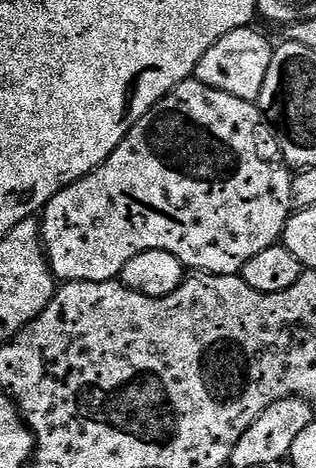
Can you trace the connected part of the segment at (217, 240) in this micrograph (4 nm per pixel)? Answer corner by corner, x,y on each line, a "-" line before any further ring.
189,79
182,82
178,87
174,87
170,92
162,98
155,107
151,109
146,115
142,115
142,119
138,119
138,123
134,123
134,127
128,130
128,134
122,139
122,143
114,150
97,167
94,172
88,173
82,179
78,179
74,183
70,183
62,191
58,191
58,195
54,195
50,199
50,203
44,206
42,210
42,236
44,239
44,248
48,254
48,266
52,268
52,273
55,275
57,282
63,283
65,281
114,281
119,278
120,272
126,267
126,263
130,263
130,259
134,259
134,255
142,255
142,251
170,251
170,255
174,255
184,264
185,270
195,271
198,273
216,273
220,277
230,277
239,274
247,261
254,259
254,255
258,255
258,251
266,251
266,247
277,244
283,238
284,228
288,222
288,218
294,212
292,204
292,179
293,174
290,172
287,164
281,163
279,160
267,161
264,158
264,153
260,150
260,121
262,125
262,114
255,104
246,99
238,99
238,95
226,95
226,91
218,91
206,87
201,81

